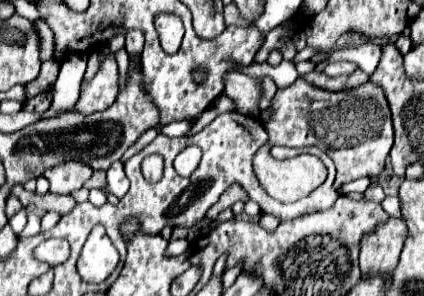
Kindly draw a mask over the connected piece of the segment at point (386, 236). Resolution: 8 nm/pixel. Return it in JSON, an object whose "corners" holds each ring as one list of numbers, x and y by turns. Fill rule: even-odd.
{"corners":[[389,218,381,222,373,232,361,238,361,272,367,276,381,274,389,278,391,268,399,262,399,252,407,238,403,218]]}

